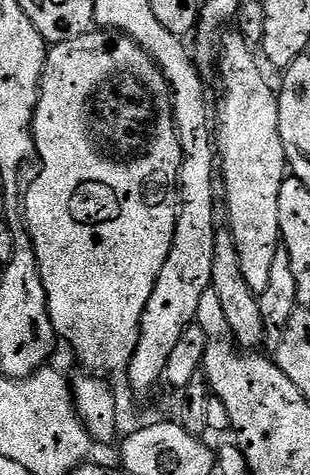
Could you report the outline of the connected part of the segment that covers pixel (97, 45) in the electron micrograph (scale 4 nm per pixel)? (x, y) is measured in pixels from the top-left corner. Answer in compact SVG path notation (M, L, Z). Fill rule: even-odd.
M95 29L89 31L84 37L53 44L46 52L46 68L42 74L42 92L38 95L38 108L34 114L34 140L38 150L38 175L26 188L24 196L24 206L26 209L26 224L30 230L30 236L34 242L34 252L40 261L40 277L44 281L44 293L48 297L48 309L50 310L50 320L54 326L55 336L59 340L67 339L70 347L74 350L74 355L86 366L85 370L90 373L101 373L110 377L113 371L125 372L132 361L132 353L136 353L136 341L138 340L138 330L140 329L140 317L144 317L144 305L148 305L148 297L152 297L152 289L156 289L156 277L160 277L160 269L164 269L164 261L168 261L168 253L172 249L172 241L176 233L178 224L178 204L180 202L180 192L178 189L178 174L182 164L182 146L178 140L178 127L174 124L174 97L164 73L159 69L158 62L146 52L136 40L128 35L123 35L113 29Z

